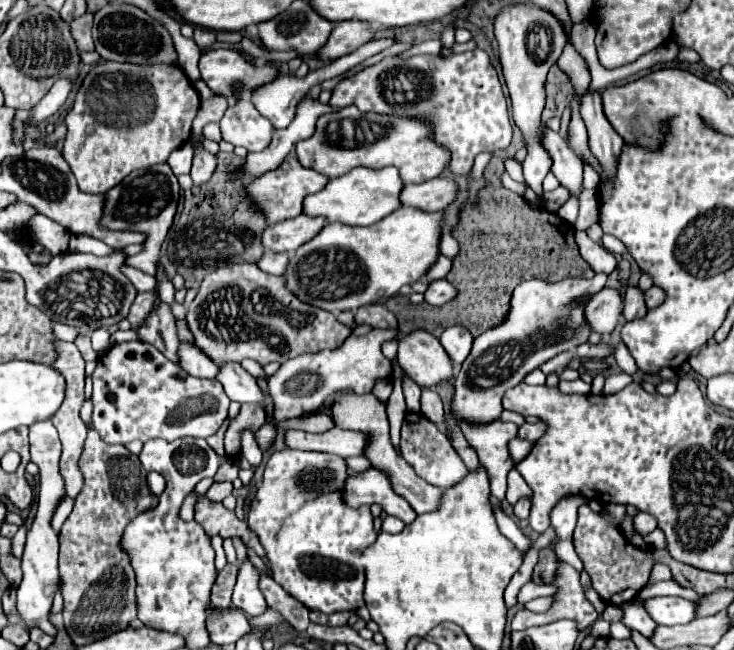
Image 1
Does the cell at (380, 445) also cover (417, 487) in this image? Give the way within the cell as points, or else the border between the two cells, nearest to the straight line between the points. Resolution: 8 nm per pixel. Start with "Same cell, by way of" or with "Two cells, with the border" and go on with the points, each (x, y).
Same cell, by way of (393, 466)

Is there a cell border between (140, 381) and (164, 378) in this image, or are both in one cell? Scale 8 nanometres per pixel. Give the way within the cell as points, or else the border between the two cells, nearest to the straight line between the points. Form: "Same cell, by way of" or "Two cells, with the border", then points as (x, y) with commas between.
Same cell, by way of (152, 379)

